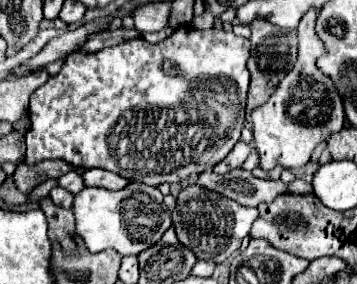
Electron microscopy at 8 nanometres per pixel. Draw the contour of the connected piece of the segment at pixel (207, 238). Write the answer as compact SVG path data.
M188 184L178 194L178 204L172 212L172 226L180 244L190 248L198 260L212 260L222 264L228 260L250 234L252 222L258 218L258 208L240 206L234 200L226 200L216 192L208 192L196 184Z

